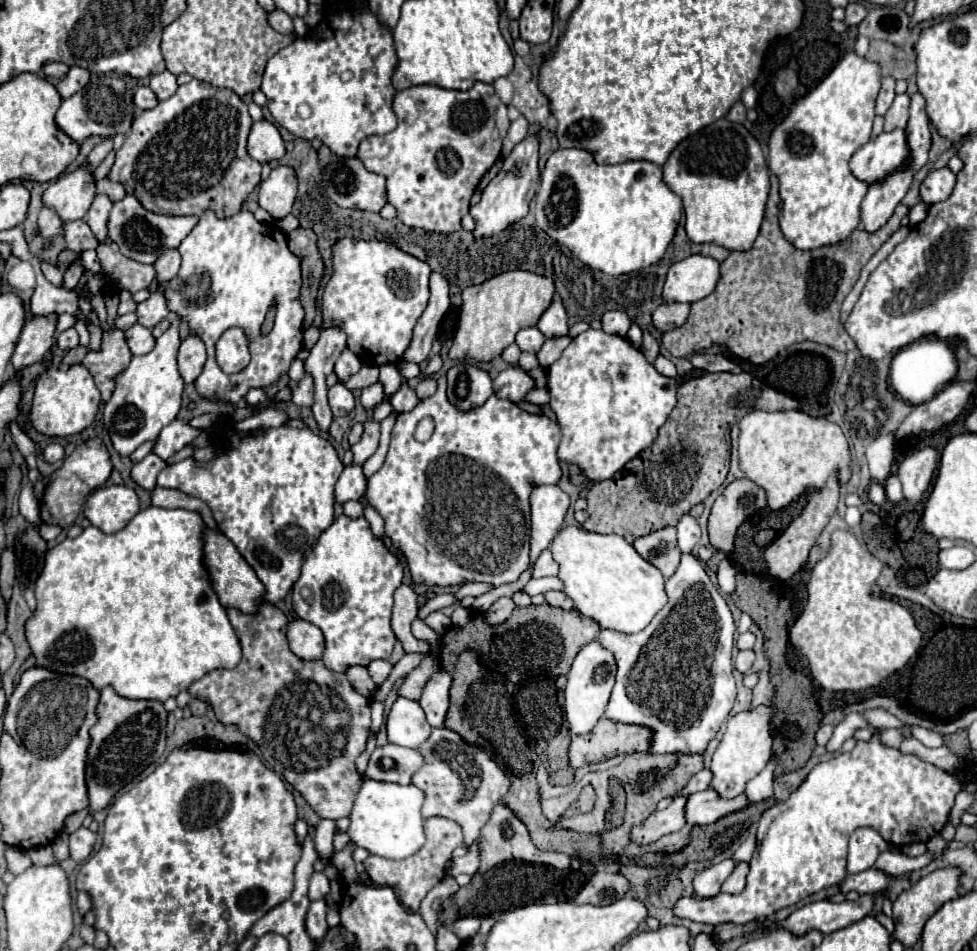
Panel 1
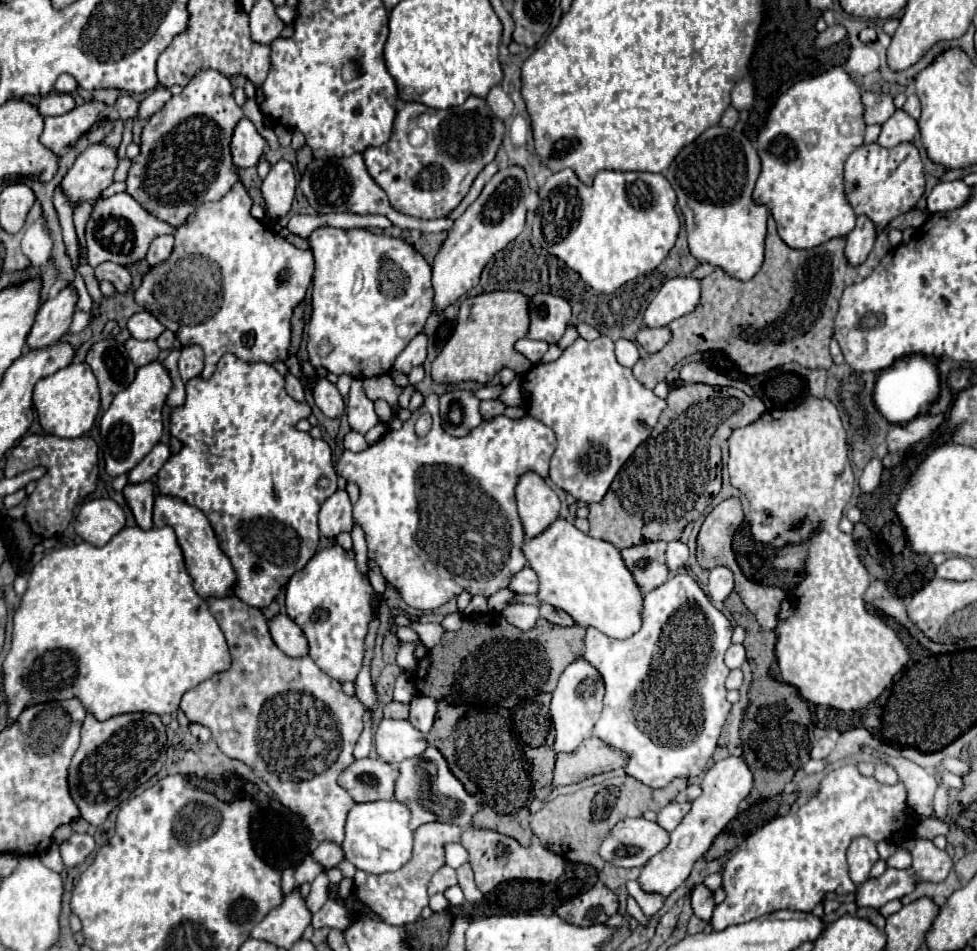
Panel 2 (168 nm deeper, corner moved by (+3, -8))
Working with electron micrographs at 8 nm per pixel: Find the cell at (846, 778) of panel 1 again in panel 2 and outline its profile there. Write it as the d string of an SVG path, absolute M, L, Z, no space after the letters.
M847 764L843 768L831 770L819 786L819 792L803 804L797 812L773 818L767 822L761 830L751 834L747 838L747 850L737 852L731 860L727 860L723 868L723 888L727 892L725 902L717 904L713 910L713 916L709 920L713 930L725 930L733 924L743 924L749 920L755 920L759 916L777 912L777 910L799 910L799 912L811 912L827 894L849 894L855 890L855 884L851 882L847 874L847 862L845 852L853 838L867 836L873 842L889 840L893 844L899 844L905 836L915 838L913 828L917 826L917 816L909 810L907 804L907 790L903 782L897 784L881 784L875 778L867 778L859 772L855 764Z

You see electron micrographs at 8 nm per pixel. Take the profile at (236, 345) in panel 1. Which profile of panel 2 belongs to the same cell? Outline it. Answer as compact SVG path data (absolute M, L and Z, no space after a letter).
M223 354L209 380L189 380L185 404L171 414L171 434L181 438L183 448L159 470L157 488L161 494L197 506L207 516L221 548L225 542L223 552L237 572L235 596L259 610L267 608L289 578L317 552L321 538L317 514L321 504L337 490L329 444L295 430L295 424L309 414L309 404L297 402L285 392L285 378L271 364L247 364L235 354Z

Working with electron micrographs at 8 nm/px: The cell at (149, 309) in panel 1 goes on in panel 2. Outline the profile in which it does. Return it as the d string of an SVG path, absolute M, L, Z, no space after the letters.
M147 310L133 314L127 322L127 328L129 328L131 336L137 340L155 340L165 330L163 324L159 320L155 320L155 316L151 316L151 312L147 312Z

